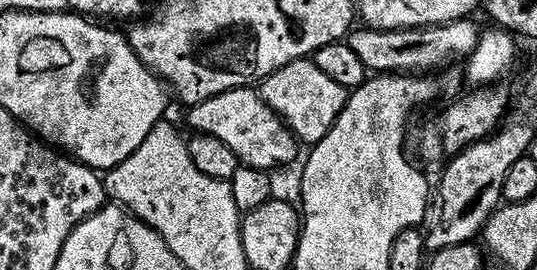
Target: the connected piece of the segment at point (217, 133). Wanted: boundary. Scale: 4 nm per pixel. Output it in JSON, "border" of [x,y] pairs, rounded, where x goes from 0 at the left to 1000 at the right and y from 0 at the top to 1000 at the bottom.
{"border":[[[449,322],[445,330],[423,330],[376,381],[356,393],[350,415],[352,481],[369,493],[389,493],[399,515],[413,515],[428,559],[436,559],[441,600],[449,611],[464,611],[475,626],[508,633],[520,611],[536,611],[551,581],[551,537],[555,515],[544,481],[529,459],[529,448],[484,363],[482,341],[469,322]]]}

